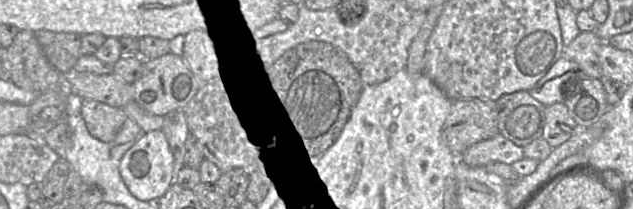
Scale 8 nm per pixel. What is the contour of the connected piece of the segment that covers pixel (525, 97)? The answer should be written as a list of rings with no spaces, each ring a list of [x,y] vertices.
[[[528,91],[503,95],[496,101],[496,105],[498,130],[503,137],[520,147],[542,137],[546,106]]]

